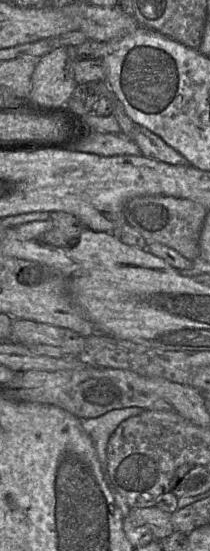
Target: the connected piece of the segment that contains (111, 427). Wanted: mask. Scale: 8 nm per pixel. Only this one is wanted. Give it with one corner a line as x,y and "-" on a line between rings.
128,407
112,410
97,418
81,420
84,430
94,443
103,470
107,470
107,446
116,428
123,421
143,412
140,407

